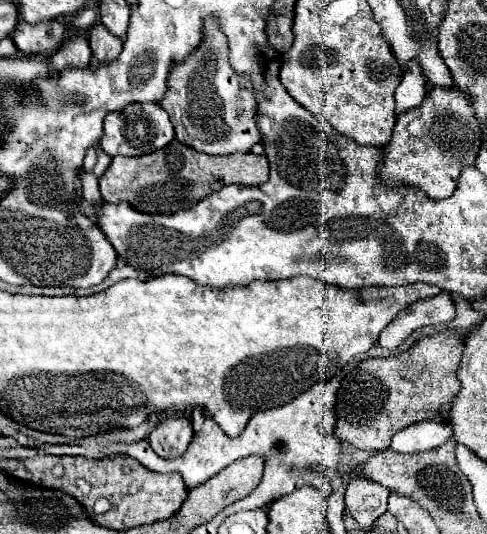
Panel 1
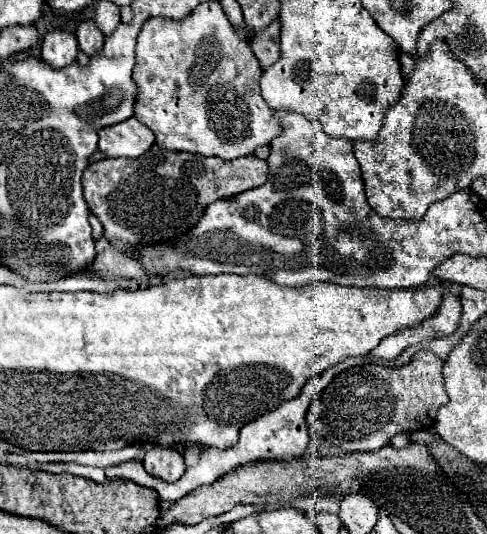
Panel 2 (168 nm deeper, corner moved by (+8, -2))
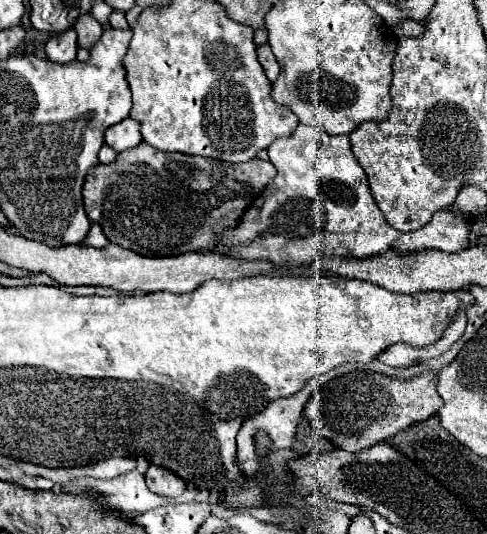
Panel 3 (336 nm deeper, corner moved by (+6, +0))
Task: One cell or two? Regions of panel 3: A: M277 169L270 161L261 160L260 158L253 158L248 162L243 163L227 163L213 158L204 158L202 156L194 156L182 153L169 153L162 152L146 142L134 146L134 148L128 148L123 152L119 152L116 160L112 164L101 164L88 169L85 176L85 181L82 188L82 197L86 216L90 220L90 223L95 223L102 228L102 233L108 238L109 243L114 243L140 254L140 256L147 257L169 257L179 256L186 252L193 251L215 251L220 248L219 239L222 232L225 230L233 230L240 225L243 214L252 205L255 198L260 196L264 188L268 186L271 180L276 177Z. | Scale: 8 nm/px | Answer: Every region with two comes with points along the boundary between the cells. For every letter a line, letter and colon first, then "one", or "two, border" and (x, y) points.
A: one

